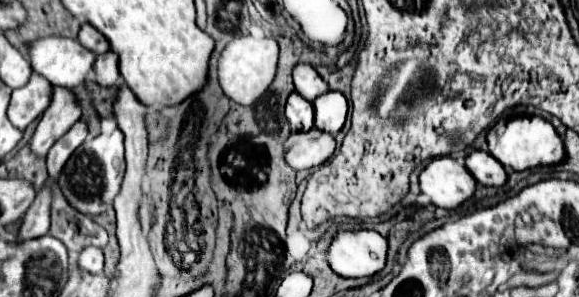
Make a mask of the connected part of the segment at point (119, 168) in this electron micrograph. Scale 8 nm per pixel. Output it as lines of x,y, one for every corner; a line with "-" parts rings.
115,130
111,134
99,134
91,140
85,140
63,166
57,178
57,186
71,208
79,210
81,214
89,214
89,218
95,218
103,214
109,206
113,206
113,198
117,198
121,190
123,176
125,176
123,132

